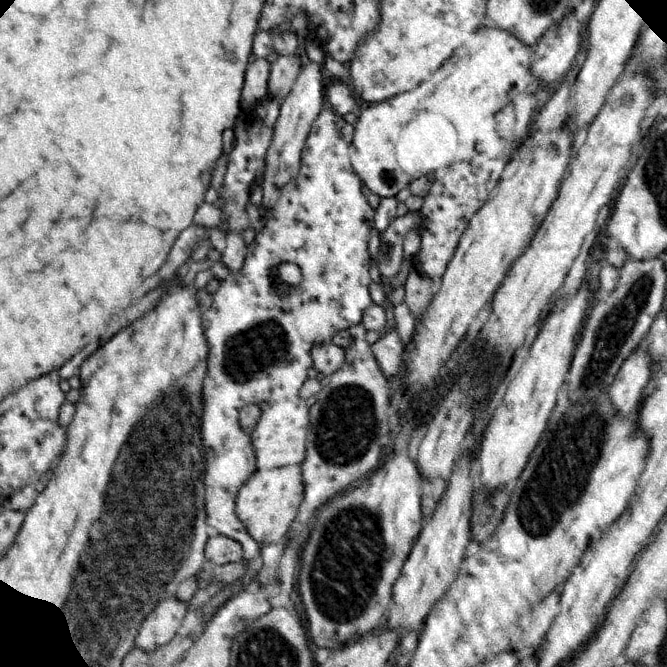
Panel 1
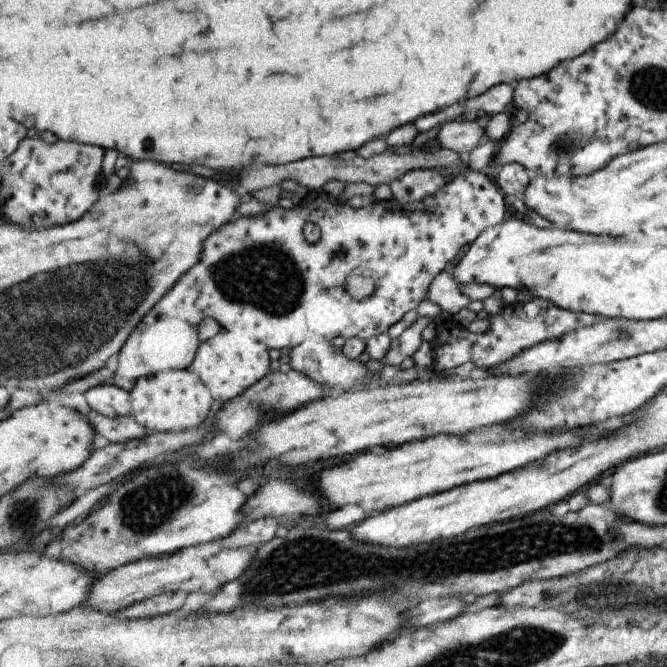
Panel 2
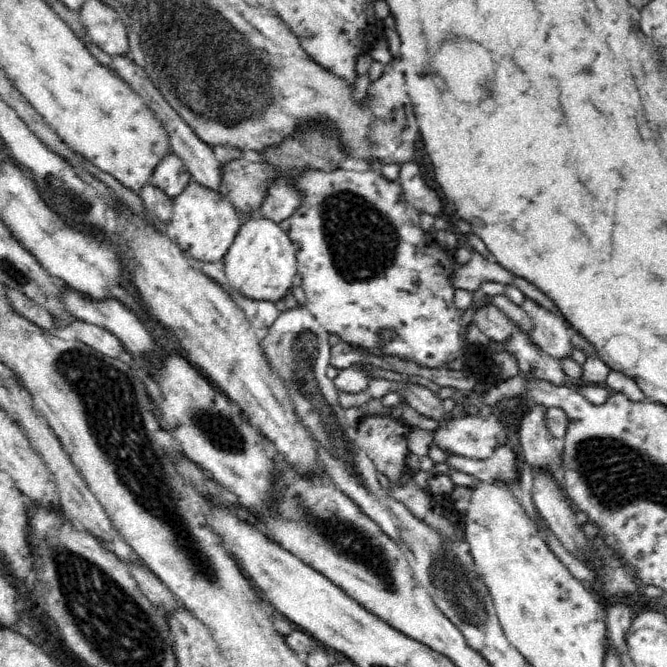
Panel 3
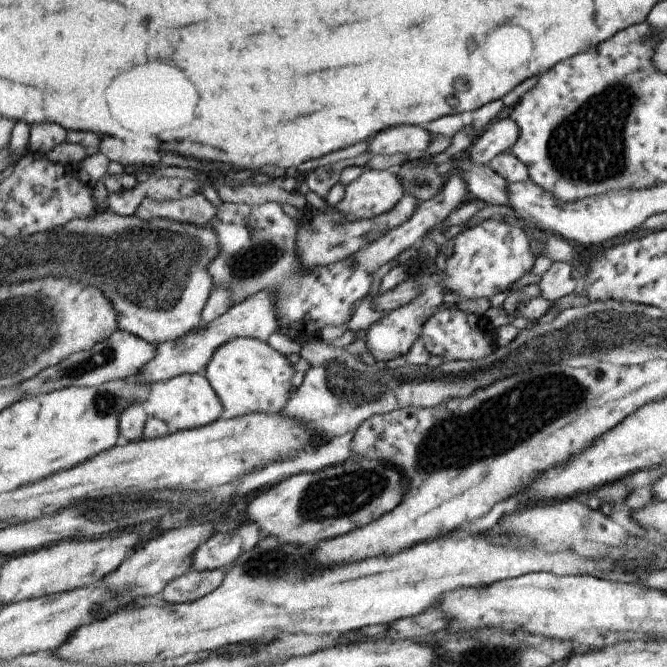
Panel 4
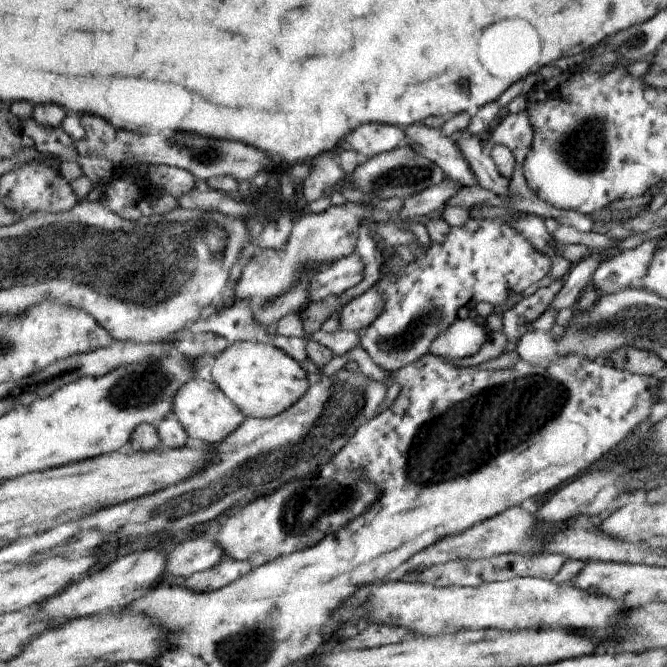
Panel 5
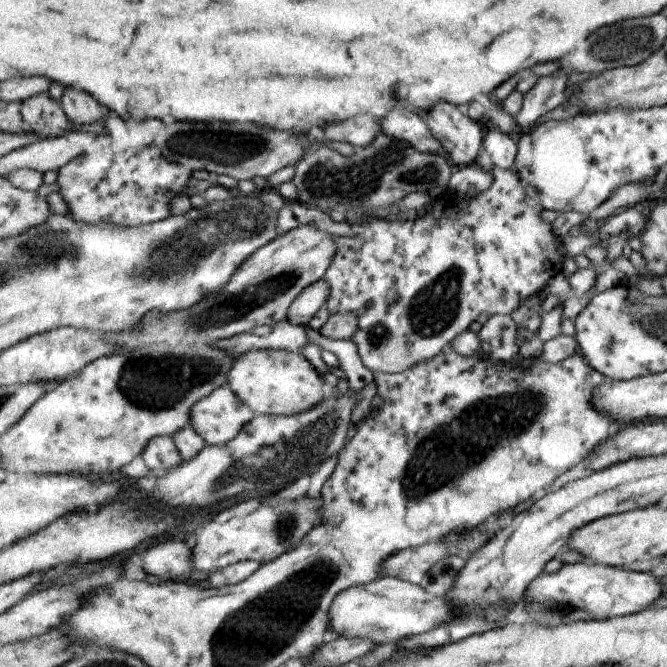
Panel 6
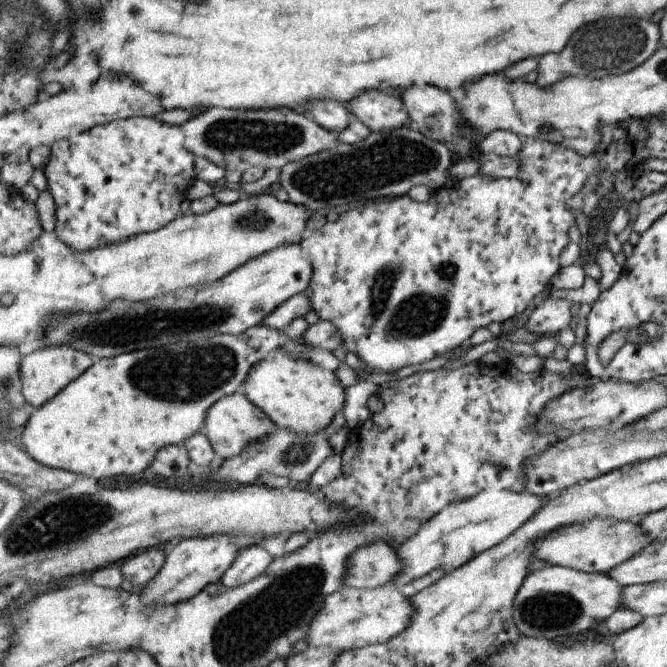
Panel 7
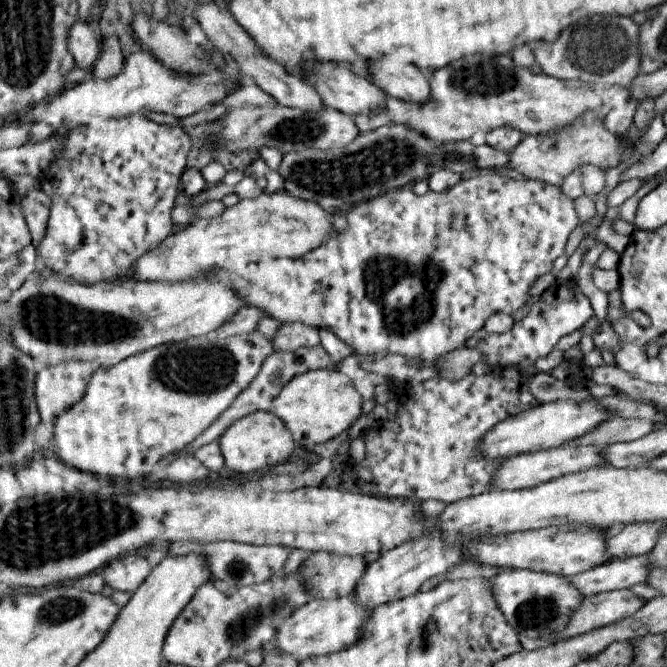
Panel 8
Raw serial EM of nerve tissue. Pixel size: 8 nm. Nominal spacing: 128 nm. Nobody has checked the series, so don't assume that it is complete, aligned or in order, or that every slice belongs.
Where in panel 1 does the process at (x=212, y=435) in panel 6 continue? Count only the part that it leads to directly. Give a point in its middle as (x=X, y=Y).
(x=268, y=503)

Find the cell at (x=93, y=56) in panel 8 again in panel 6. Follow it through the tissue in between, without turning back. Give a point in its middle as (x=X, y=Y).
(x=81, y=107)

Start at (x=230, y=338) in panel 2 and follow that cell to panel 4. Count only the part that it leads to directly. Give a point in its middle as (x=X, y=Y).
(x=250, y=376)

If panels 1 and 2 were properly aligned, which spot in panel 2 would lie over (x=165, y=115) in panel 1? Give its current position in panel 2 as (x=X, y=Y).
(x=386, y=63)

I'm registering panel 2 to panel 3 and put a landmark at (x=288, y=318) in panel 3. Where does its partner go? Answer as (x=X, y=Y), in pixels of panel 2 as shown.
(x=299, y=367)

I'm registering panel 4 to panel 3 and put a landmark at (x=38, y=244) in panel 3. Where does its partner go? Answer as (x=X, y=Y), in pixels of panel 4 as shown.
(x=121, y=557)

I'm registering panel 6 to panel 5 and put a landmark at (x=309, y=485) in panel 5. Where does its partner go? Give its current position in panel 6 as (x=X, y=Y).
(x=309, y=485)

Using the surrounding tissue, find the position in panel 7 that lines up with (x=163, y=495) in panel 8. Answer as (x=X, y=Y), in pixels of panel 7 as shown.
(x=163, y=495)

